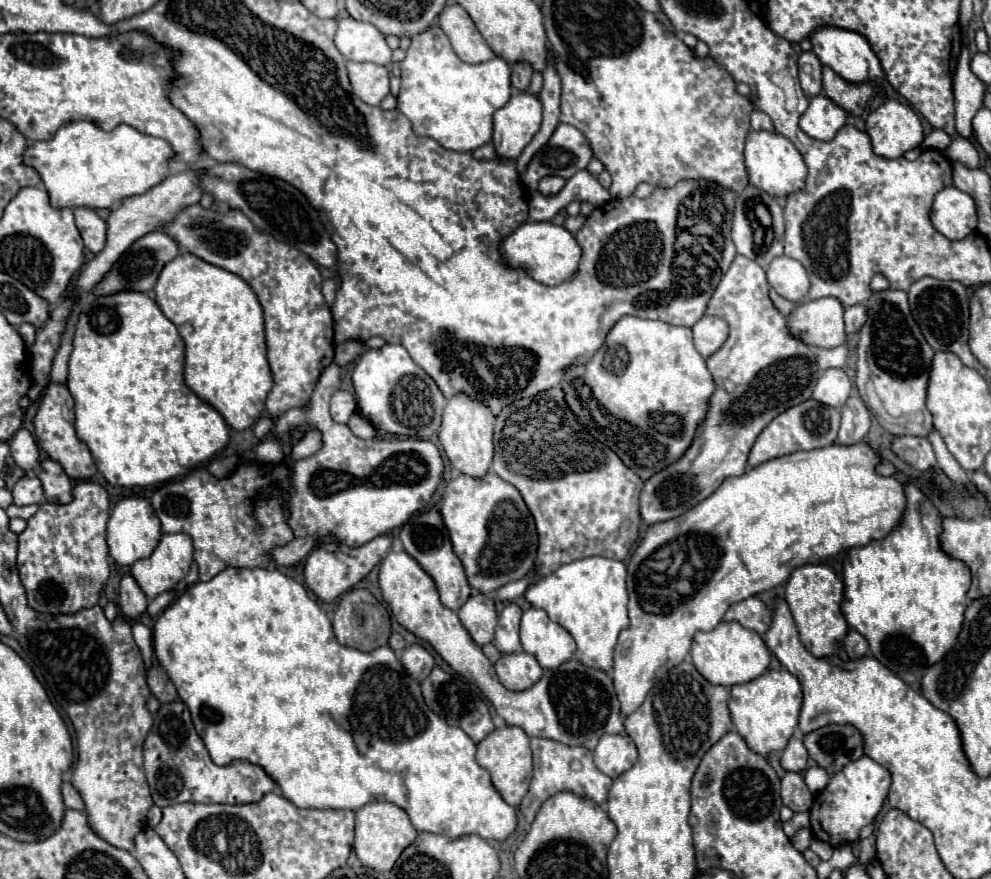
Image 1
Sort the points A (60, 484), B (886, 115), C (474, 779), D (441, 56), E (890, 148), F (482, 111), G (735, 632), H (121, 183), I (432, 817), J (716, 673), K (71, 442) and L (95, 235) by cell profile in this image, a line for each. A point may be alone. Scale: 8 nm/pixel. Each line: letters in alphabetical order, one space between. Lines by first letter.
A
B E
C I
D F
G J
H
K
L

